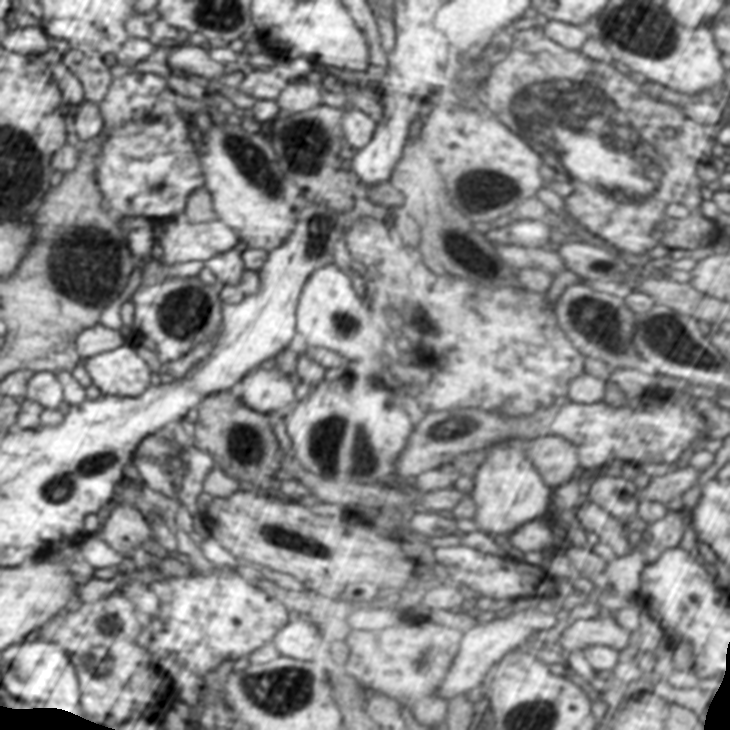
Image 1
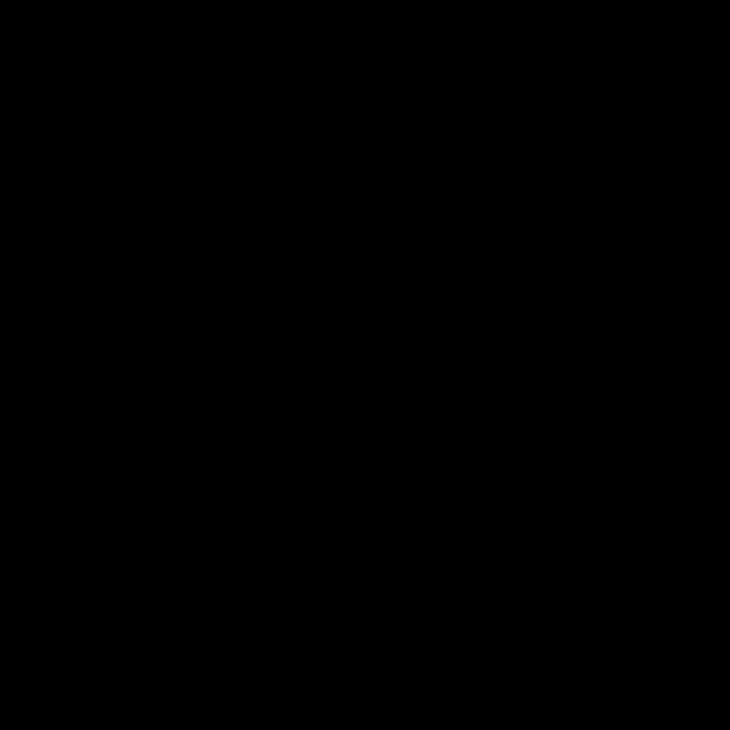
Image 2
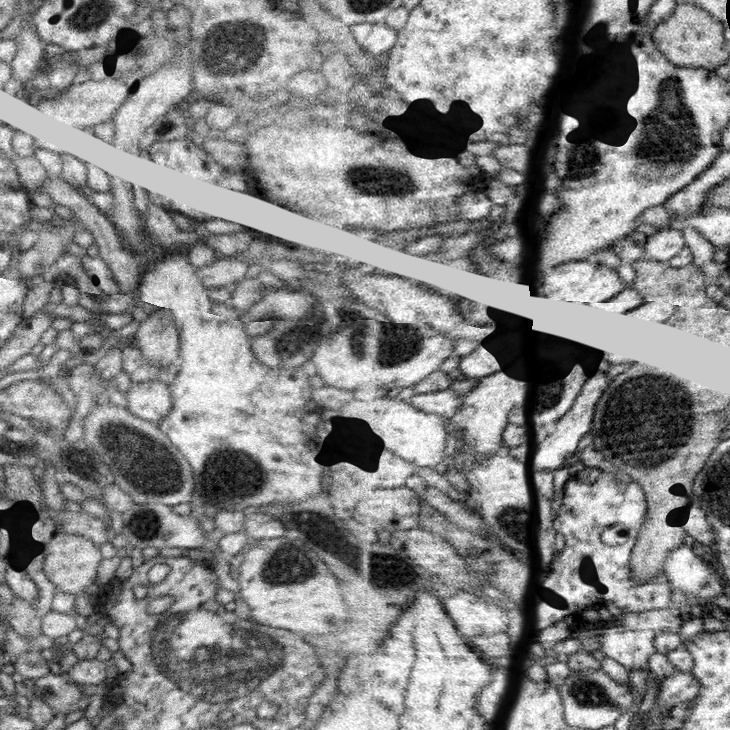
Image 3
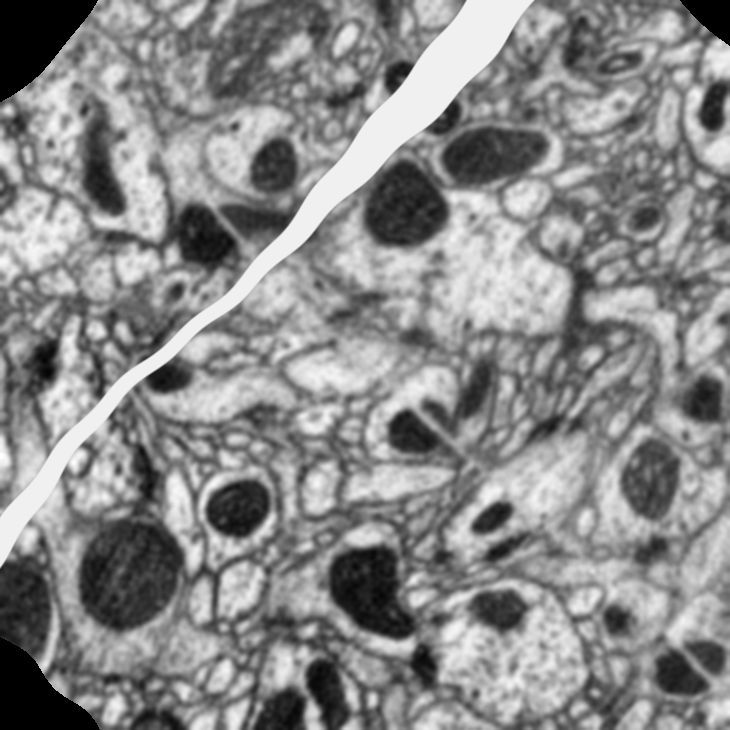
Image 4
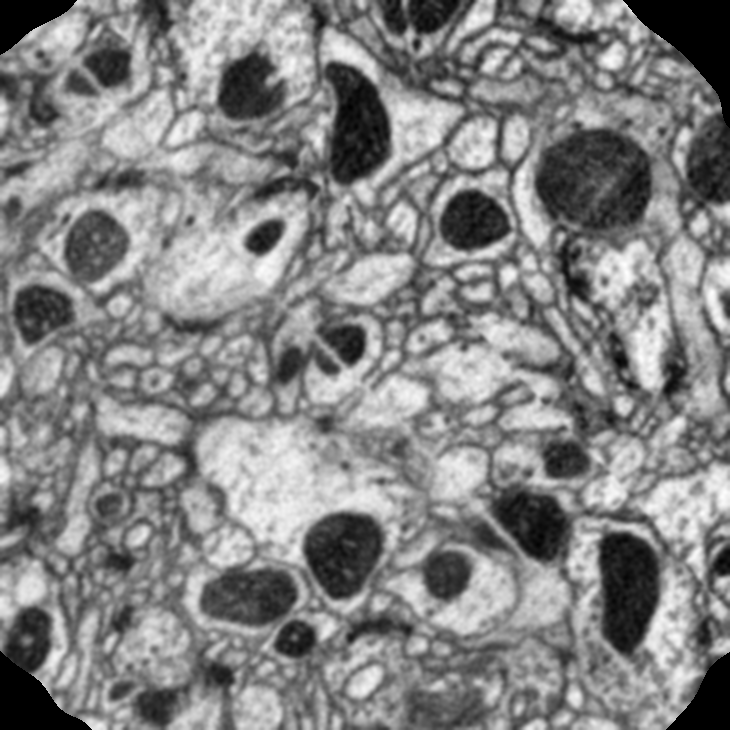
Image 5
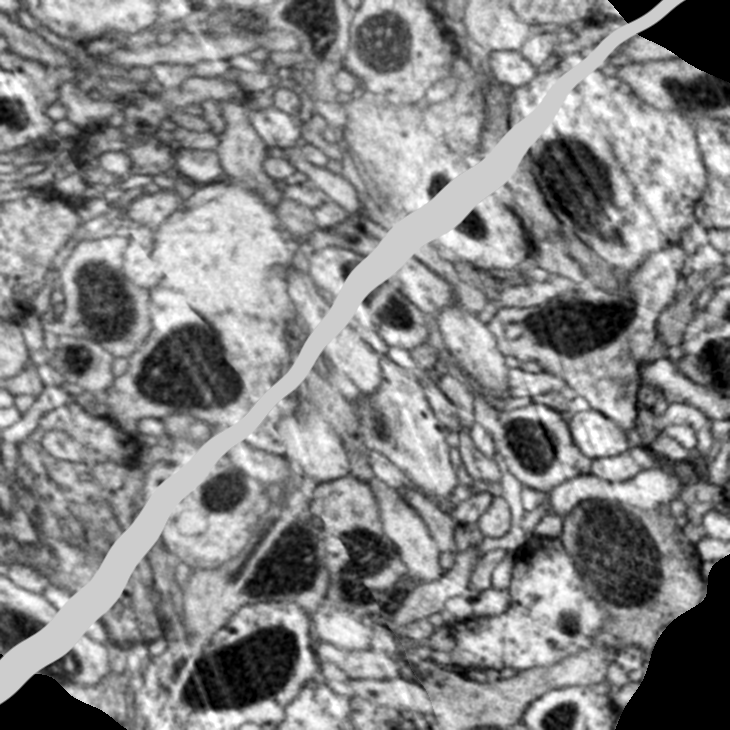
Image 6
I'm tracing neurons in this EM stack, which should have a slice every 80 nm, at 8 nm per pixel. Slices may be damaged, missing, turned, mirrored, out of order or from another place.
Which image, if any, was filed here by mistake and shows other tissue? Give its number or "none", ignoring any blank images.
none

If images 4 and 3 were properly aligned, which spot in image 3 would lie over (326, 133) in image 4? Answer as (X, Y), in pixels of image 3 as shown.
(233, 546)

